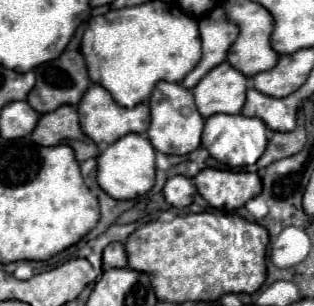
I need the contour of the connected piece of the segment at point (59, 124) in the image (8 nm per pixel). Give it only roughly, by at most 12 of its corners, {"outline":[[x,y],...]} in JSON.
{"outline":[[75,106],[43,114],[31,134],[39,146],[73,146],[79,162],[99,154]]}

